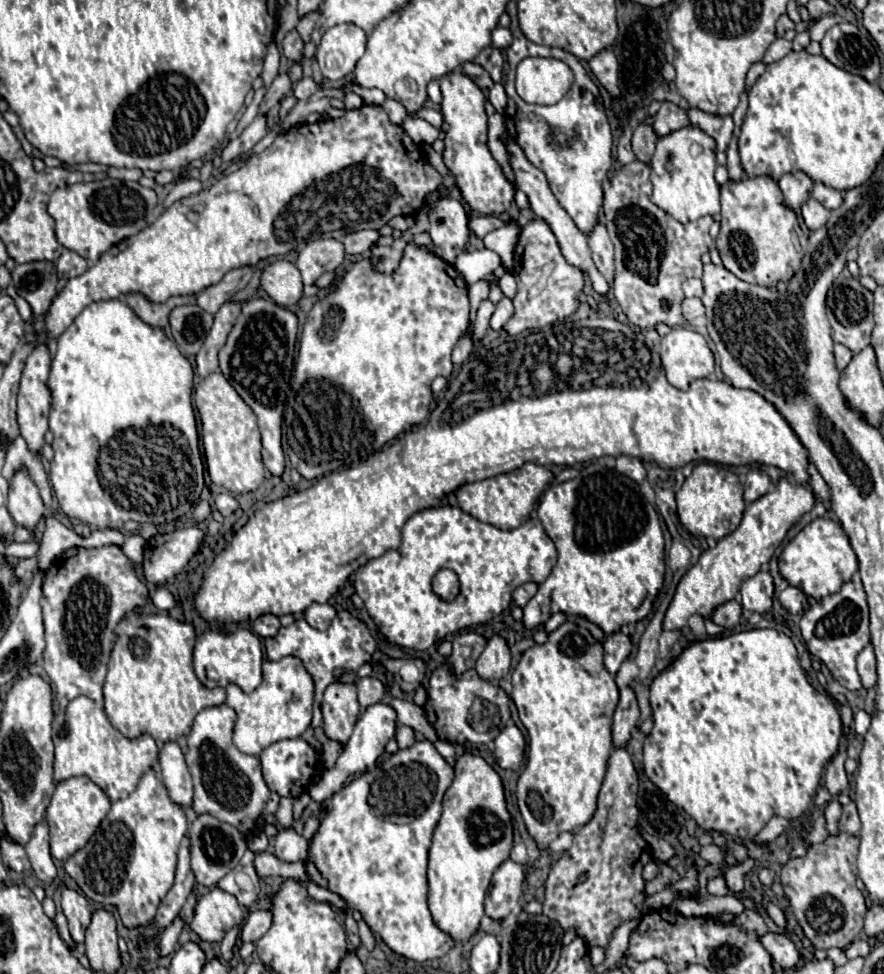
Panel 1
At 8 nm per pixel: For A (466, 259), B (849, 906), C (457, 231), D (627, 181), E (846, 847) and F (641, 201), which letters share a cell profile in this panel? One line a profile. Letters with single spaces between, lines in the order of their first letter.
A
B E
C
D F

